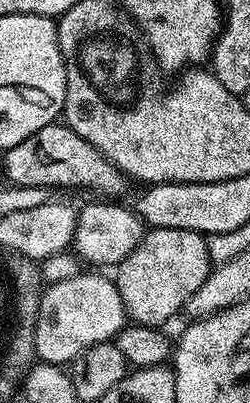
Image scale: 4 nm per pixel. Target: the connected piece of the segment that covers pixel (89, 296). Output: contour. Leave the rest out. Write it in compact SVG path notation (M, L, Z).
M81 271L74 279L62 279L62 283L47 286L40 296L40 306L34 327L34 347L40 361L51 365L67 366L82 351L103 341L110 341L124 328L126 314L122 297L118 295L116 282L111 276L103 277L100 271Z

